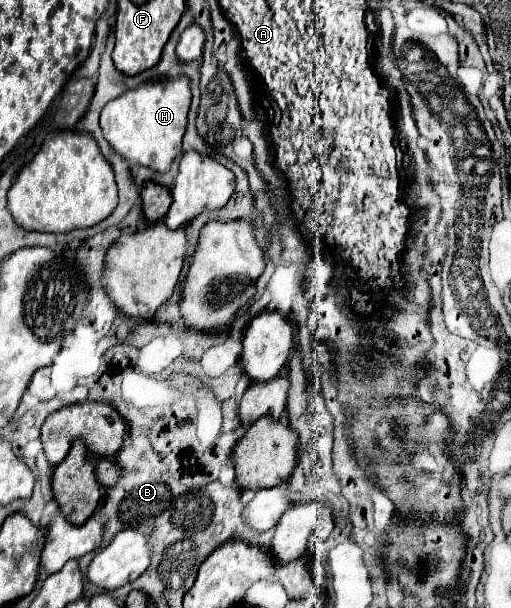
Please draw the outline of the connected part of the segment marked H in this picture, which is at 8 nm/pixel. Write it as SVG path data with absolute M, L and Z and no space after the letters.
M185 75L165 79L163 89L155 89L155 83L143 83L115 97L103 107L101 129L109 145L129 163L137 163L165 173L169 171L173 159L181 153L181 139L187 125L189 105L191 81Z

